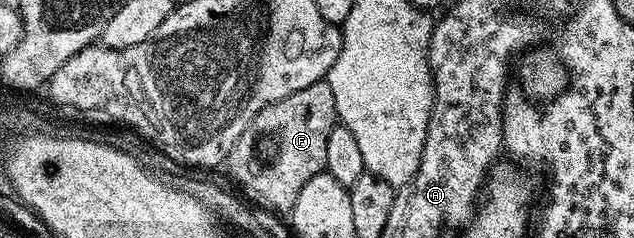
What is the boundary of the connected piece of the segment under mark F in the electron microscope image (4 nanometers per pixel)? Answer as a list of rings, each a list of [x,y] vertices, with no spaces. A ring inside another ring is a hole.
[[[325,80],[316,84],[308,84],[308,88],[300,88],[300,92],[292,92],[292,96],[284,96],[284,100],[276,100],[272,104],[268,104],[260,112],[256,112],[256,116],[252,120],[252,124],[248,124],[248,128],[244,128],[244,132],[240,132],[240,140],[236,140],[236,144],[230,149],[228,159],[228,167],[230,166],[230,174],[235,178],[237,189],[255,206],[262,206],[266,210],[273,210],[279,216],[289,215],[296,204],[296,198],[300,196],[300,188],[304,188],[304,184],[312,176],[323,173],[326,169],[326,161],[328,160],[328,132],[332,132],[332,128],[338,122],[338,113],[336,112],[336,100],[332,100],[332,88]]]

